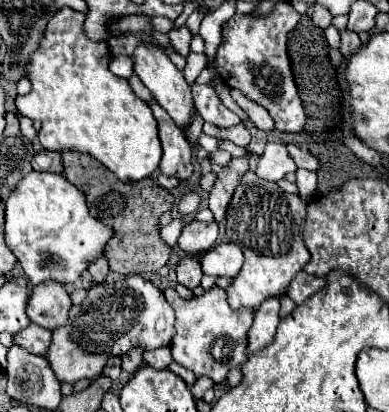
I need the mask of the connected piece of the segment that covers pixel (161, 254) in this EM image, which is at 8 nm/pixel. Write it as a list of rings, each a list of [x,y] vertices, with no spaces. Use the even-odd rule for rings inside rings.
[[[63,152],[63,164],[65,164],[65,178],[75,184],[87,198],[87,208],[91,212],[91,216],[95,216],[97,220],[101,220],[103,224],[113,228],[113,238],[107,242],[105,246],[105,256],[109,260],[109,268],[113,272],[119,274],[143,274],[143,272],[155,272],[159,268],[163,268],[171,256],[171,248],[167,244],[161,242],[159,238],[159,228],[157,228],[157,218],[173,208],[175,198],[161,186],[155,184],[155,180],[145,178],[139,182],[119,182],[115,178],[115,174],[111,174],[101,162],[97,162],[95,158],[91,158],[89,154],[79,154],[79,152]]]

